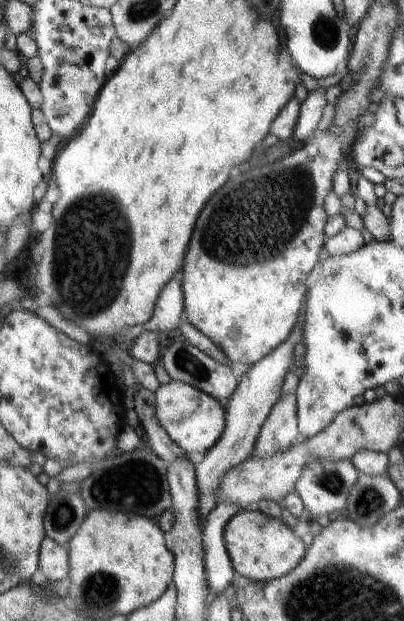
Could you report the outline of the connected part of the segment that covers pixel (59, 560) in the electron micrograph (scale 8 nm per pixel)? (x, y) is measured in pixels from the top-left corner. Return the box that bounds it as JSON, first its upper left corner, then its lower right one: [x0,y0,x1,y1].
[38,537,69,583]

